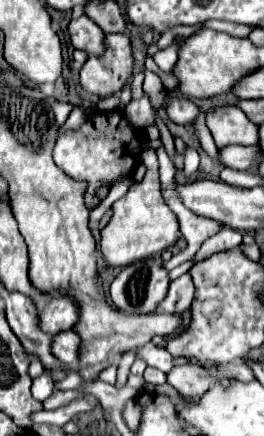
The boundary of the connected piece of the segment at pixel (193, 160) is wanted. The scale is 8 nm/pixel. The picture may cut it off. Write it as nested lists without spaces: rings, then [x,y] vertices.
[[[186,148],[186,158],[184,158],[184,176],[186,176],[188,182],[192,182],[194,174],[198,172],[198,164],[200,164],[198,152],[192,150],[192,148]]]

